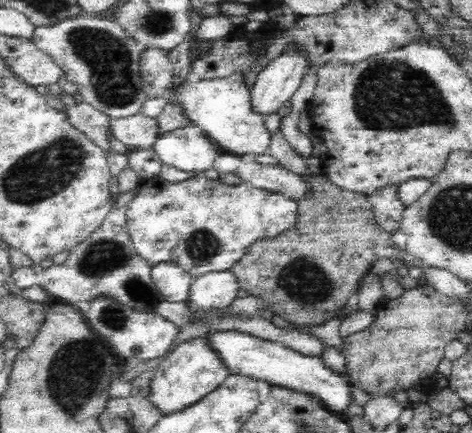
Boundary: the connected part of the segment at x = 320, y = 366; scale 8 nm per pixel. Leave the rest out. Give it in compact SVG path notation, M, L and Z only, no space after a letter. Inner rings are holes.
M237 331L210 334L210 344L214 345L226 362L228 373L242 374L256 378L256 381L274 382L276 385L314 394L326 408L340 415L348 415L347 409L352 399L351 385L326 367L322 357L308 357L279 343Z

